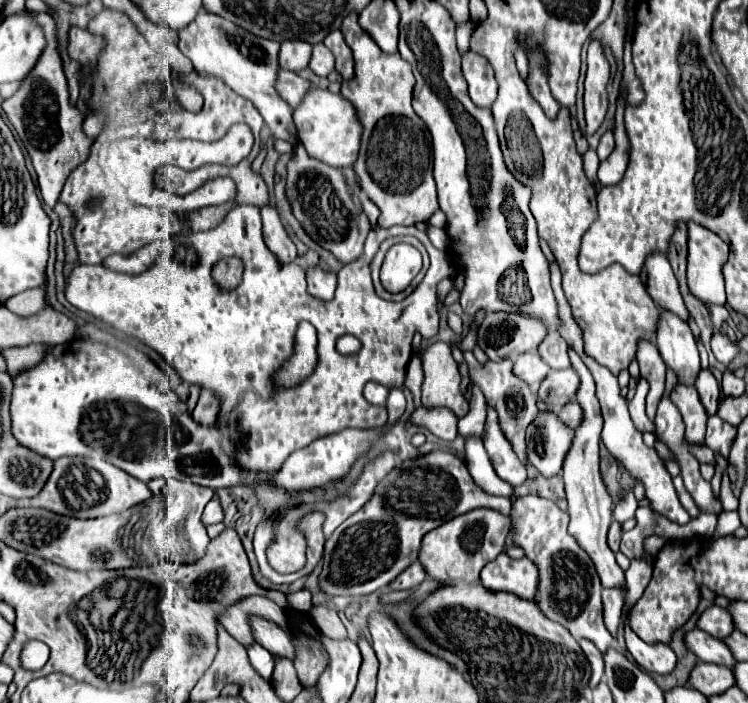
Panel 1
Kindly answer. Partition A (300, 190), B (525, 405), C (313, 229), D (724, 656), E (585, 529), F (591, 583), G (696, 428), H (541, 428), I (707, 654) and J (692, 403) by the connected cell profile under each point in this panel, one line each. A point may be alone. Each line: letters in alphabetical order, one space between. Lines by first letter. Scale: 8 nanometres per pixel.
A C
B
D I
E
F
G J
H

